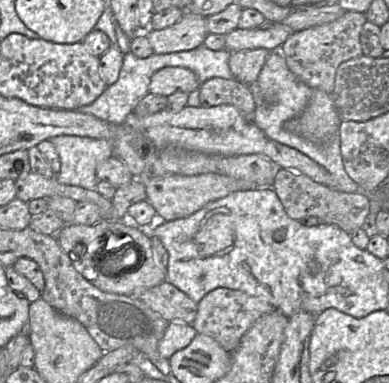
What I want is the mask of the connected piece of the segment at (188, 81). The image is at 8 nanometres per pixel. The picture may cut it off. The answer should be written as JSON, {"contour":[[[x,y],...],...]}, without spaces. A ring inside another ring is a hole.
{"contour":[[[164,67],[156,71],[150,80],[151,94],[170,96],[176,92],[191,93],[200,87],[197,75],[184,67]]]}

